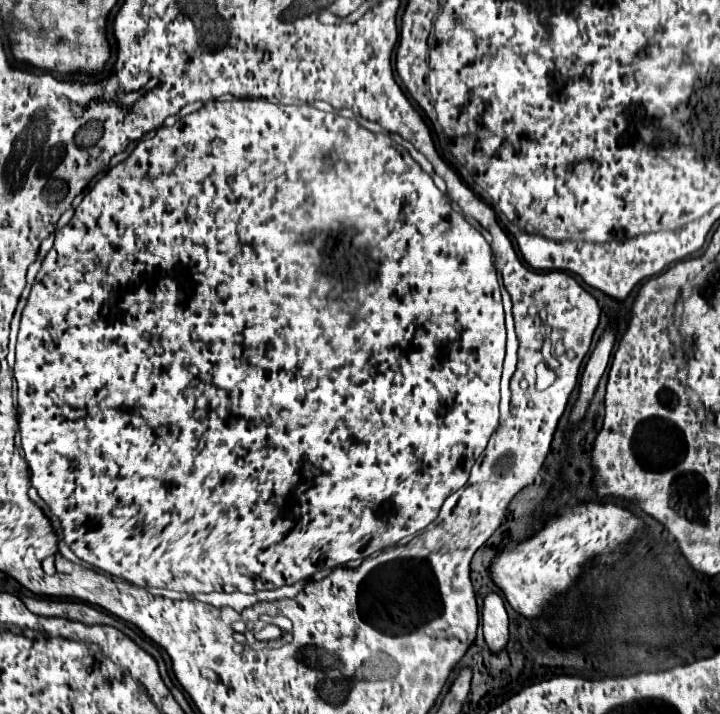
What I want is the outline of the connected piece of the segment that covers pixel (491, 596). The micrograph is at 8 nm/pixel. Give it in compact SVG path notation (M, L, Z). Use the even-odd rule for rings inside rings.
M488 591L488 595L484 597L482 627L490 651L500 651L508 641L508 613L504 599L498 591Z

